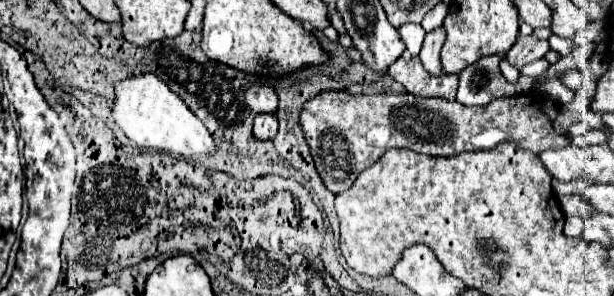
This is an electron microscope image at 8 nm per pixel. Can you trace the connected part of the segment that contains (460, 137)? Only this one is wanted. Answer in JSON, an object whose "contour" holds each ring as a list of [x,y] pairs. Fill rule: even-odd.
{"contour":[[[325,90],[303,104],[299,124],[311,148],[311,156],[321,180],[333,194],[339,194],[347,190],[365,168],[373,166],[387,148],[409,148],[431,156],[453,156],[465,150],[491,150],[507,140],[513,140],[519,148],[529,150],[533,154],[541,154],[549,148],[563,148],[571,142],[569,126],[575,124],[579,120],[579,114],[591,106],[593,96],[595,90],[577,90],[575,100],[563,110],[563,106],[555,106],[553,100],[543,100],[543,96],[537,98],[531,94],[495,98],[487,106],[463,106],[459,102],[449,102],[443,98],[421,98],[409,92],[363,96],[351,94],[349,90]]]}

